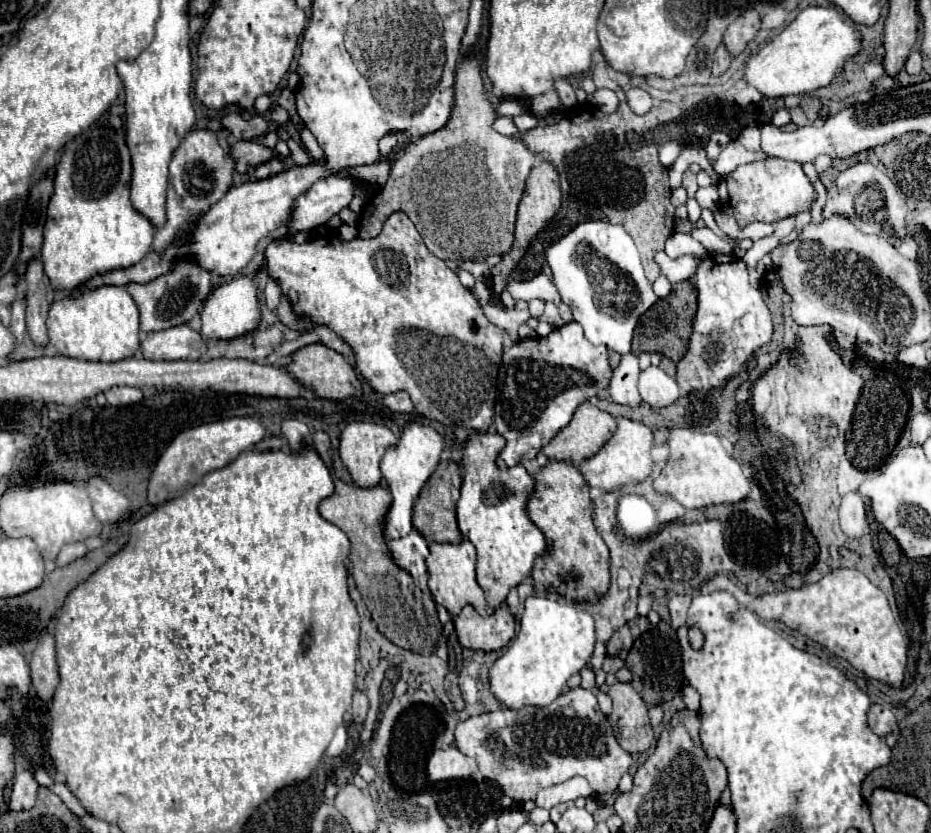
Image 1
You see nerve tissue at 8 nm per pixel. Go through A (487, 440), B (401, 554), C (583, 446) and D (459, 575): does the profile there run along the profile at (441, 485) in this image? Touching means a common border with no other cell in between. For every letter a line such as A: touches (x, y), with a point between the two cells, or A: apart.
A: touches (457, 521)
B: touches (421, 533)
C: apart
D: touches (445, 542)

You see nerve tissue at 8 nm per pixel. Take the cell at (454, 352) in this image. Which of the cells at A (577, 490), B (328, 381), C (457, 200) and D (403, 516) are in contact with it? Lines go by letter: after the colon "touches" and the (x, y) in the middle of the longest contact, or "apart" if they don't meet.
A: apart
B: touches (355, 367)
C: touches (416, 229)
D: touches (428, 421)

